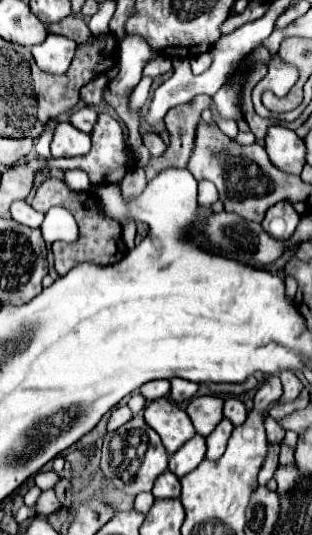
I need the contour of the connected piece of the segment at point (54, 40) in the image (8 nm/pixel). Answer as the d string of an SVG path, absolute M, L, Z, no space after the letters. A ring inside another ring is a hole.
M48 33L46 41L32 47L32 55L36 59L36 65L52 75L62 75L68 71L72 59L74 59L76 43L68 37Z

